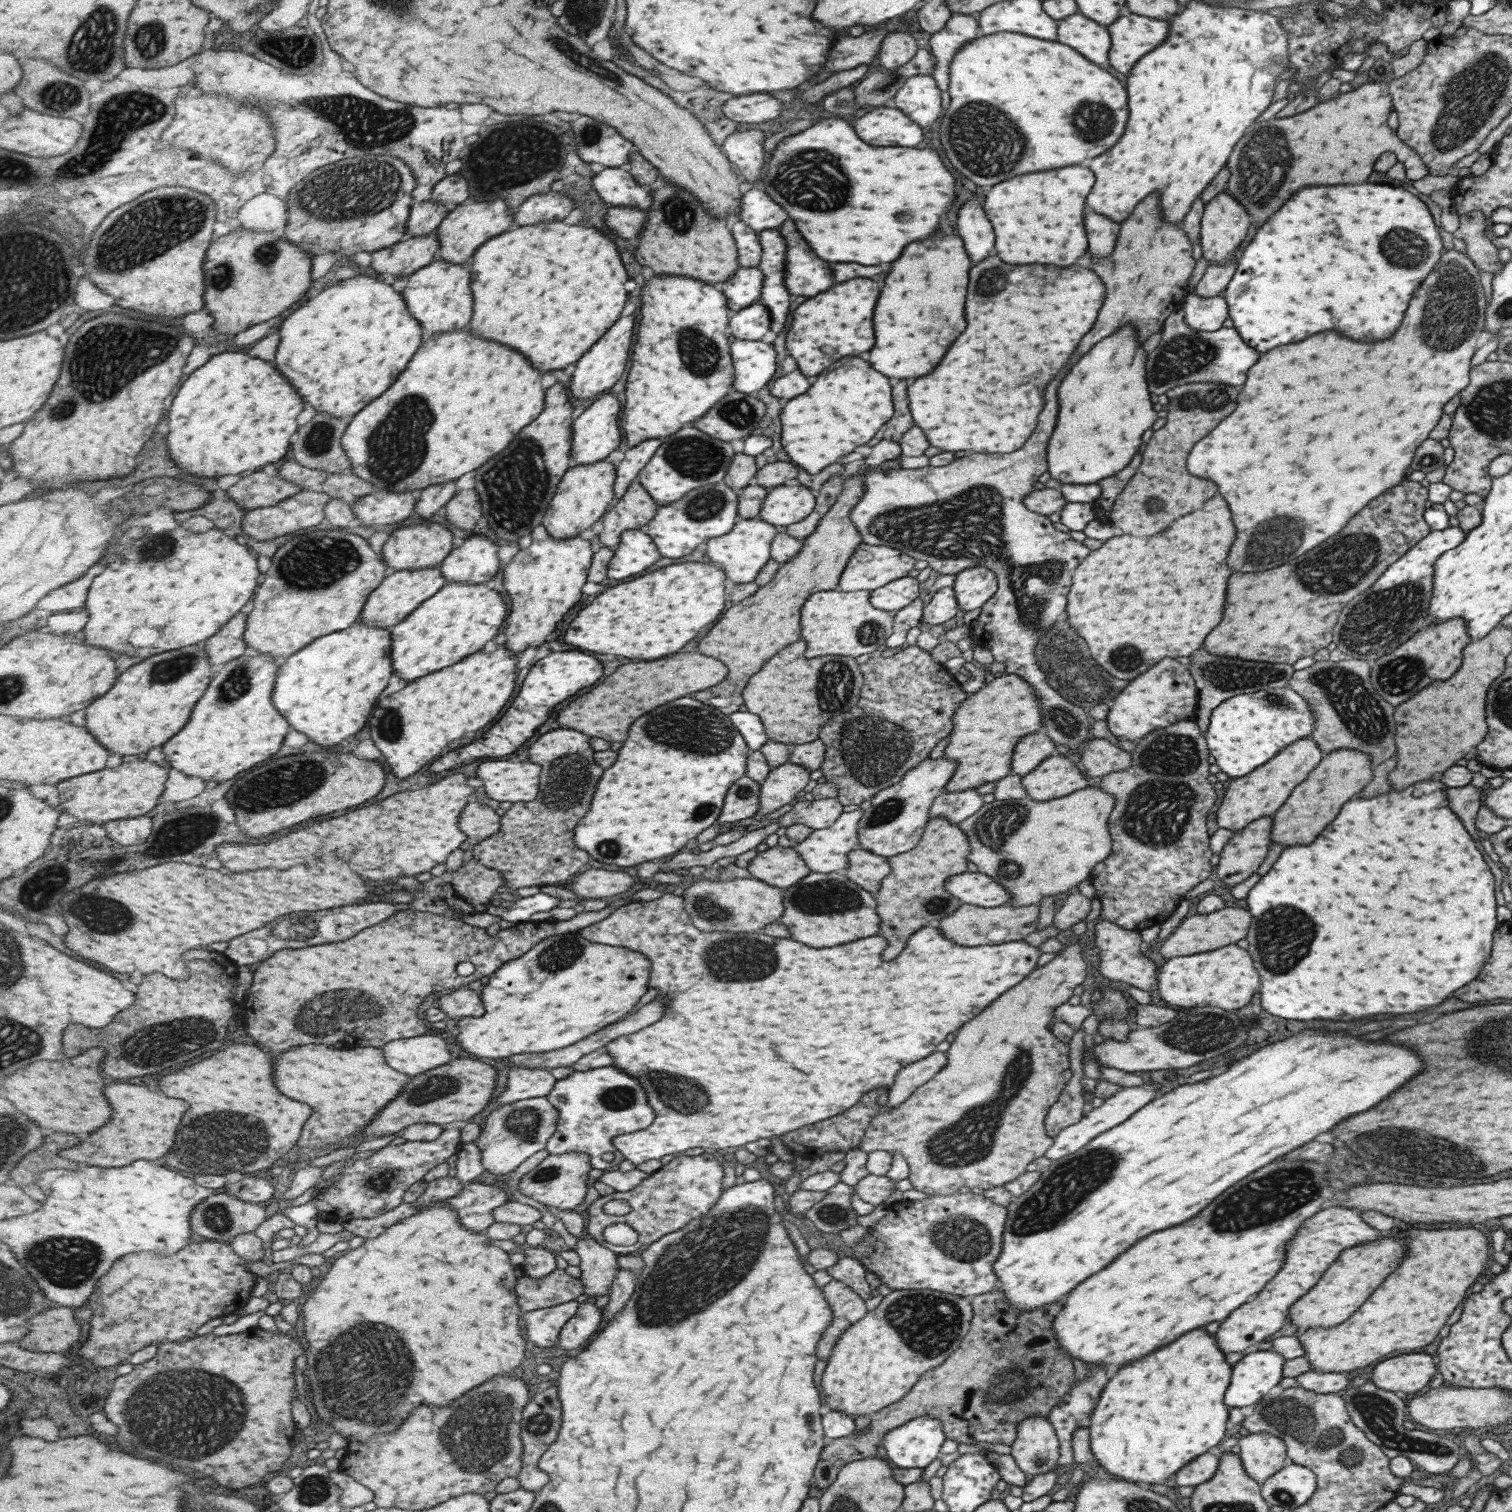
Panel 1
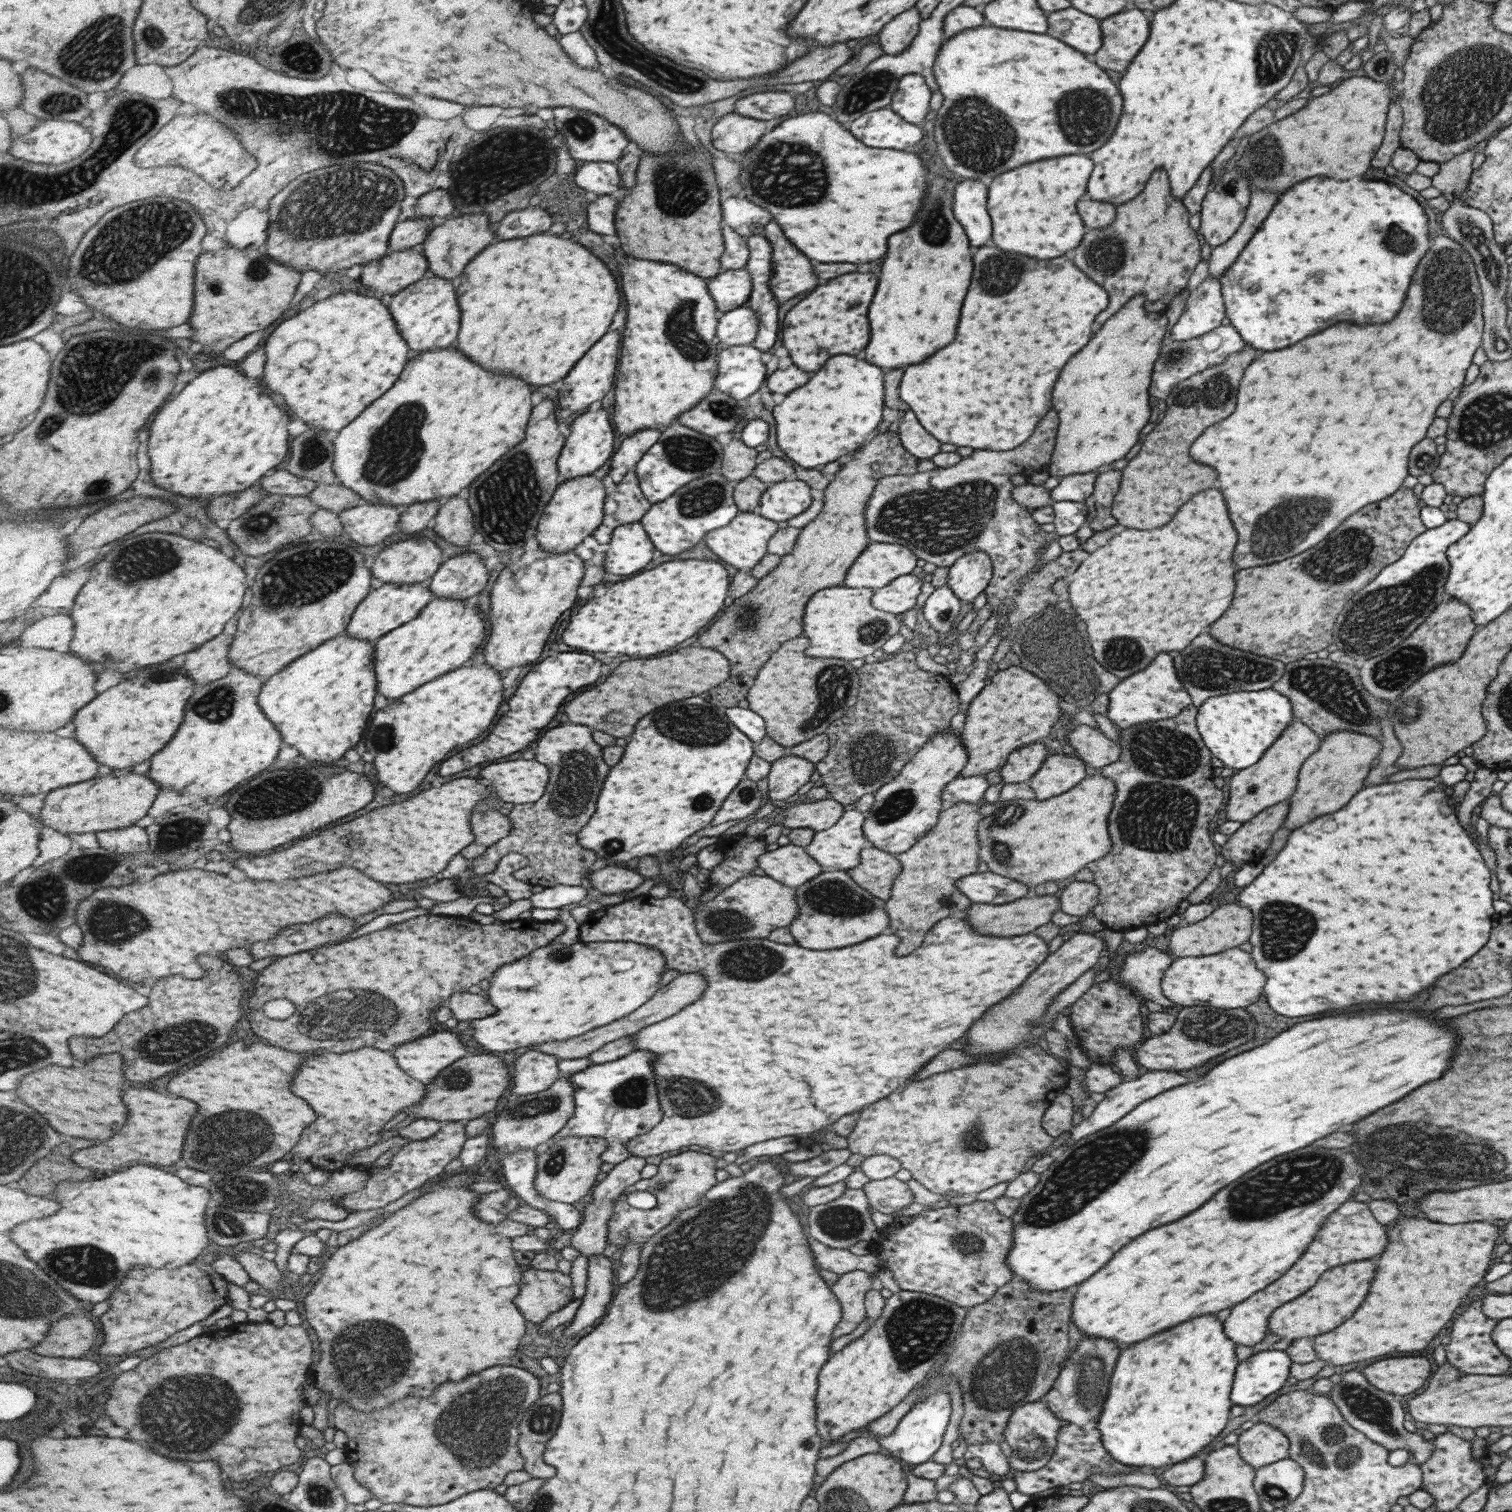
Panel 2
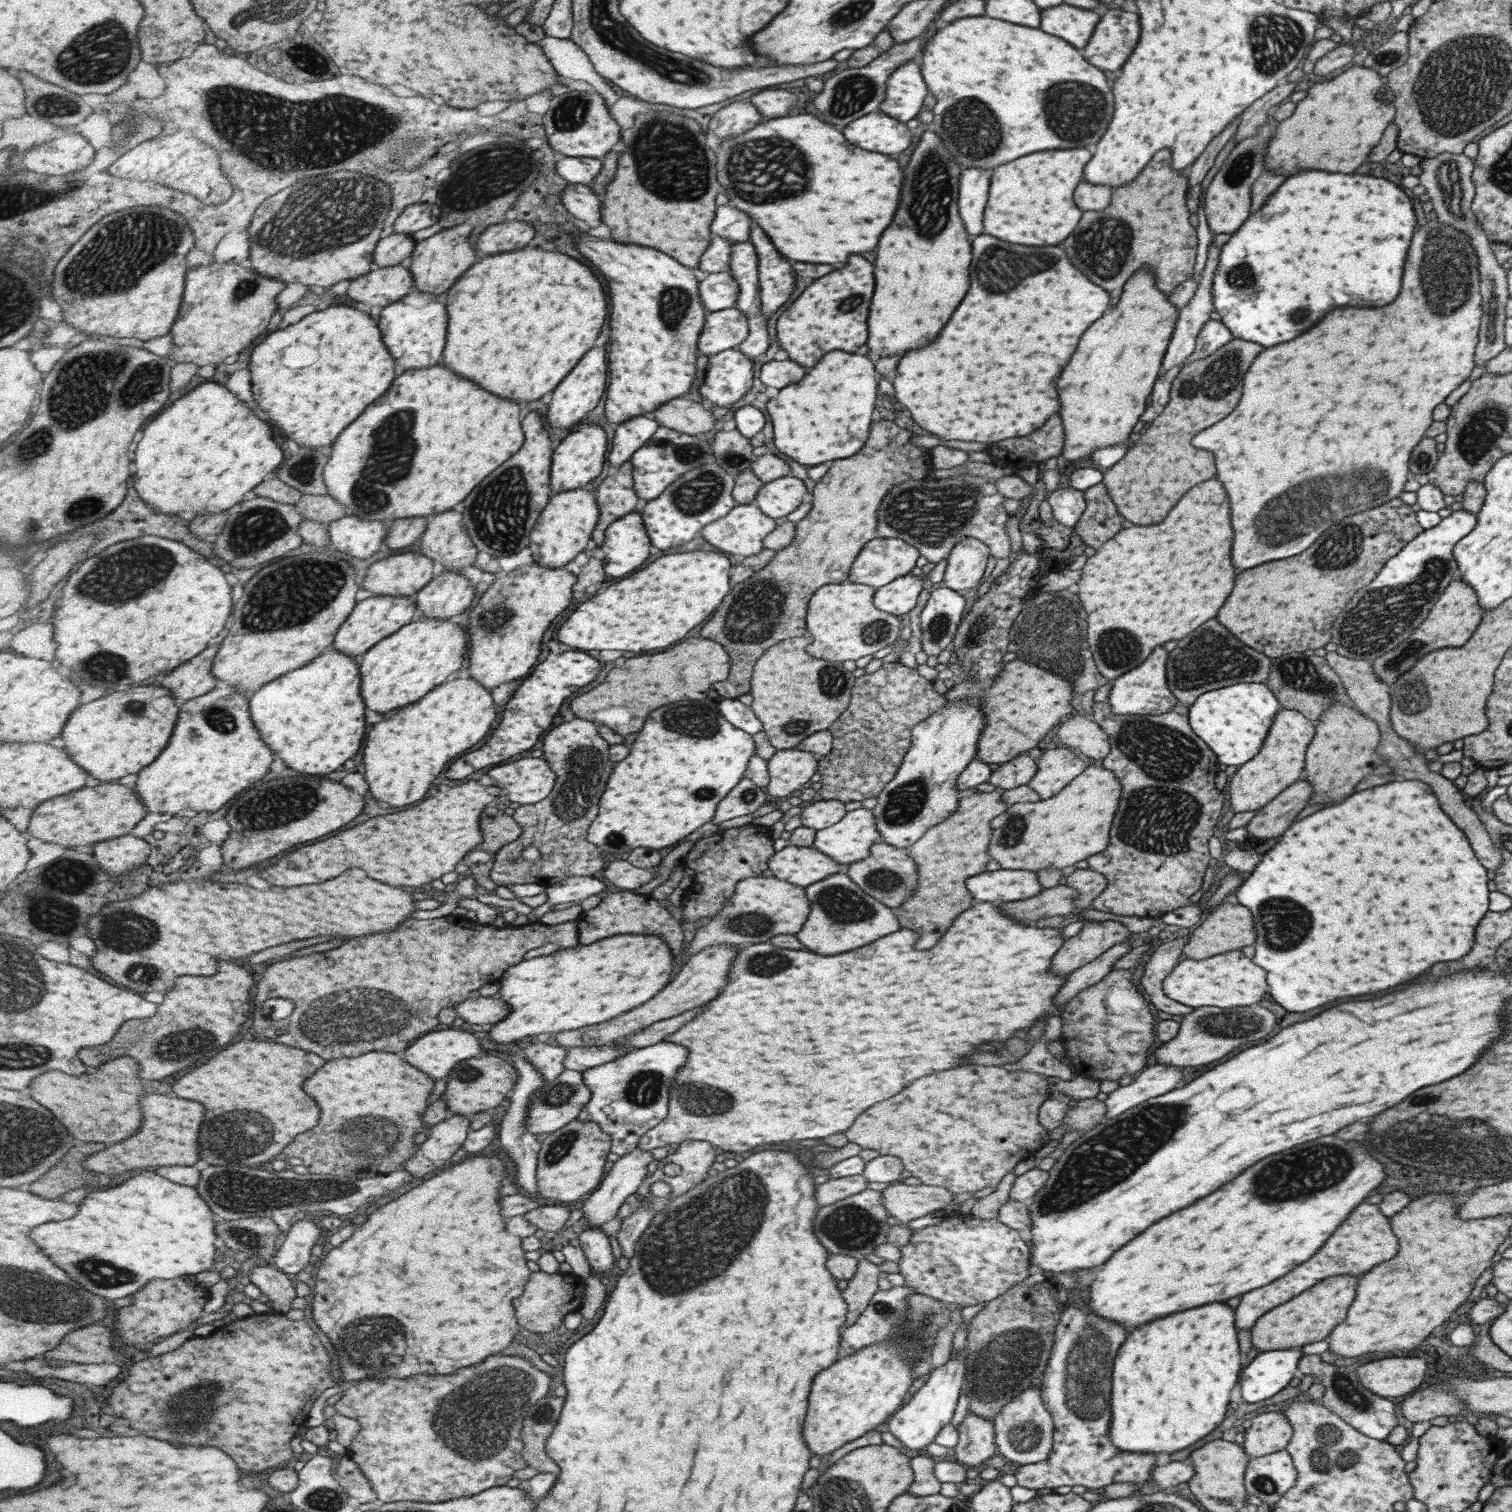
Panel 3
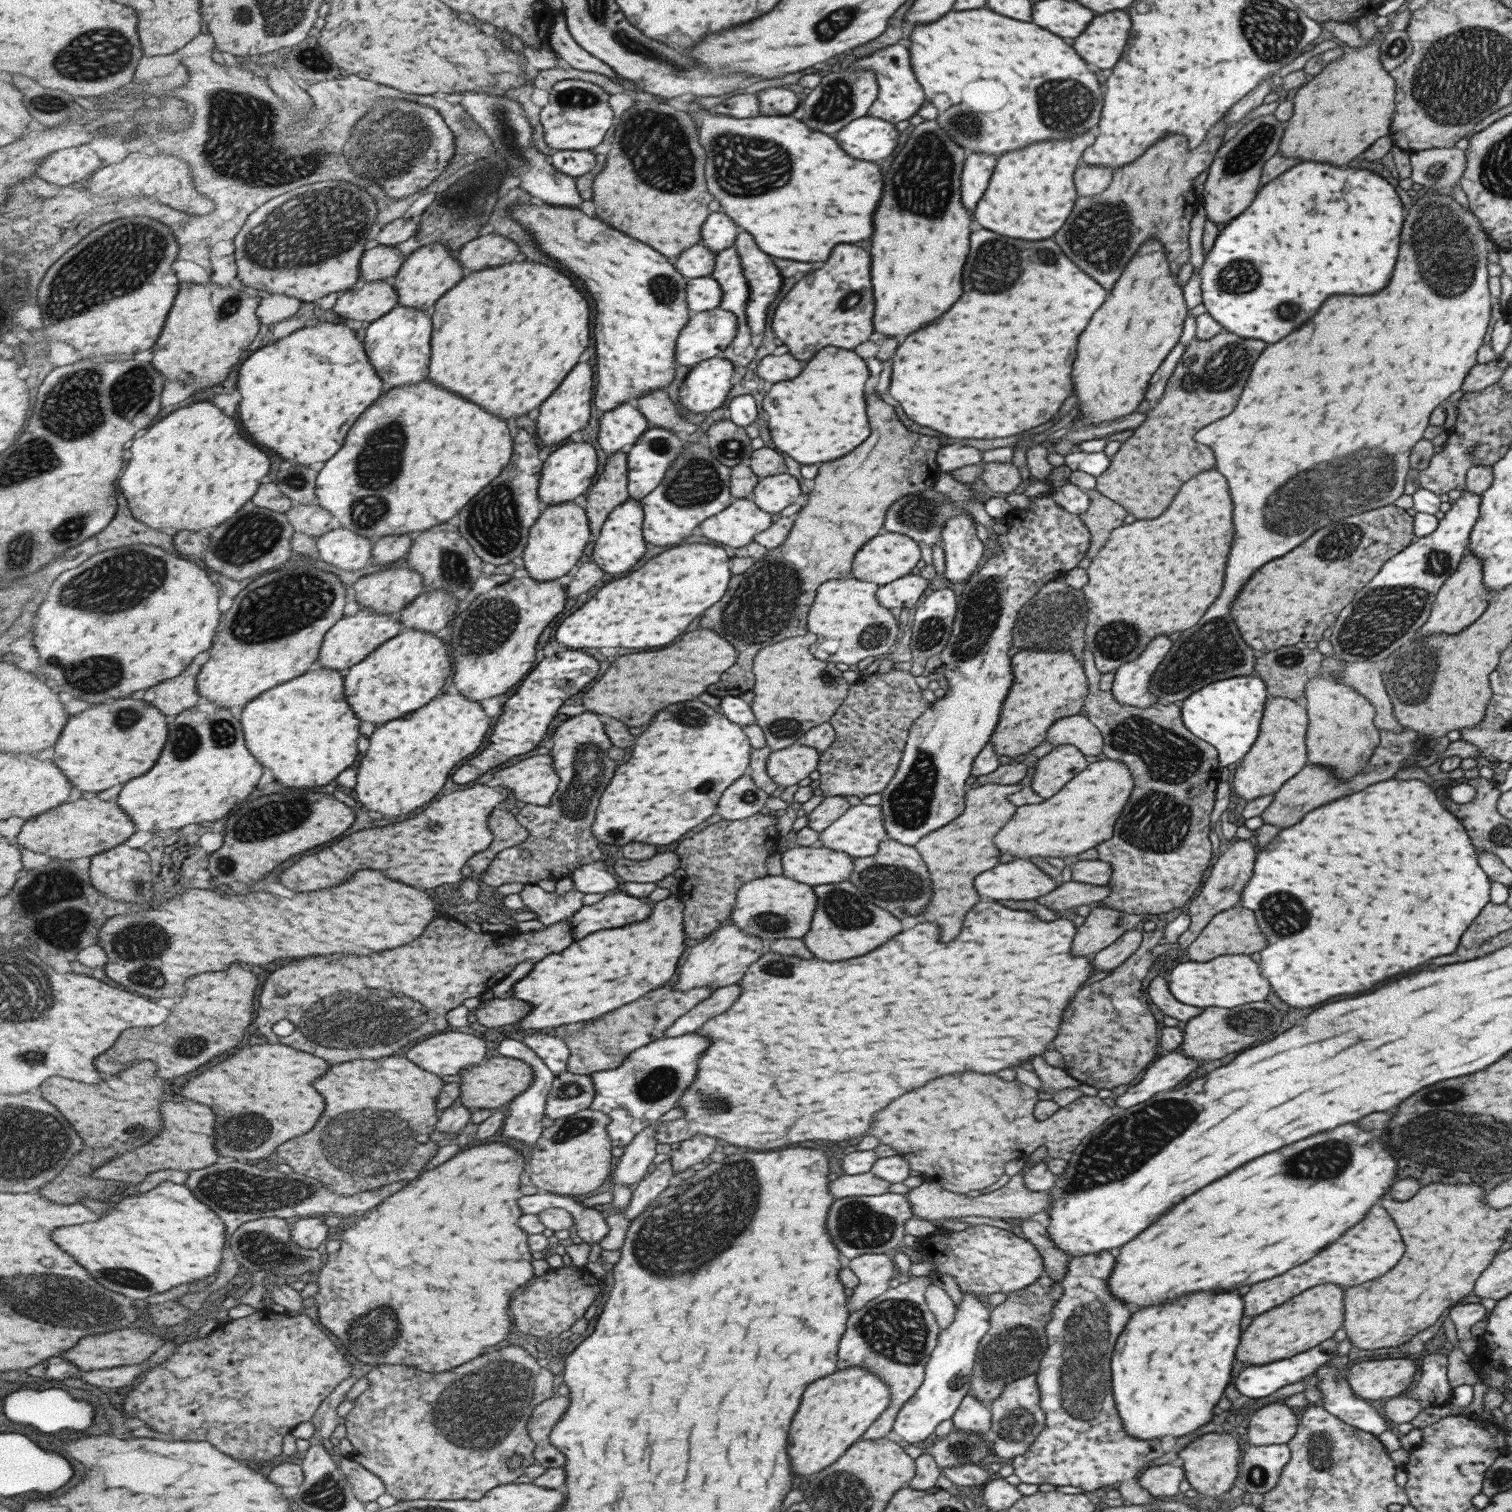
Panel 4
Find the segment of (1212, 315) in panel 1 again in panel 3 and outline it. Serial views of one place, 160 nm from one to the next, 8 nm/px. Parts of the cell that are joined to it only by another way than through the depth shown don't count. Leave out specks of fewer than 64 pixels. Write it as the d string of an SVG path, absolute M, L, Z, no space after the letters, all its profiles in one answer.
M1209 243L1206 252L1206 263L1201 273L1201 279L1196 286L1194 295L1180 309L1175 321L1173 333L1161 362L1161 372L1167 372L1173 366L1179 366L1195 351L1197 334L1201 332L1203 323L1209 320L1209 312L1213 311L1210 286L1213 271L1218 263L1219 248Z

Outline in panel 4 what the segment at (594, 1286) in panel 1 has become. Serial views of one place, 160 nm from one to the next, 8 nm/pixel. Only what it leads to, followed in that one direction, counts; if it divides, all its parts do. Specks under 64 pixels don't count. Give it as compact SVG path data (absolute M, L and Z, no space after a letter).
M681 1107L670 1110L661 1120L641 1131L623 1151L617 1165L612 1185L635 1187L649 1174L649 1166L657 1156L657 1127L664 1122L683 1118L686 1112Z

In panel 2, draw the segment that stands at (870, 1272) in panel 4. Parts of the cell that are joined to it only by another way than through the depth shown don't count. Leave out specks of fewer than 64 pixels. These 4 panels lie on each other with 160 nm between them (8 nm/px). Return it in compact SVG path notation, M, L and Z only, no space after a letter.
M853 1270L840 1274L833 1286L829 1288L837 1298L841 1308L841 1321L831 1333L831 1340L849 1334L865 1318L865 1293L871 1290L869 1273L864 1270Z

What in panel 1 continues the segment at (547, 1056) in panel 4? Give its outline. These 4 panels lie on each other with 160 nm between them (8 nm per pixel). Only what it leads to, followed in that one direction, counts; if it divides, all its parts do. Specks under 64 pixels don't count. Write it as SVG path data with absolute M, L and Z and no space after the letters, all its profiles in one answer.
M517 1067L511 1070L507 1090L497 1097L499 1104L510 1105L528 1098L547 1097L557 1085L551 1069Z

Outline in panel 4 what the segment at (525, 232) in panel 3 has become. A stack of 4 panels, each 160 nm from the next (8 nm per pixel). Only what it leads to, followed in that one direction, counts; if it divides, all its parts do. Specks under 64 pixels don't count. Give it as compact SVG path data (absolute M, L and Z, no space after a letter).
M489 233L468 242L459 252L458 261L469 273L479 272L487 266L503 266L517 258L519 245L502 234Z

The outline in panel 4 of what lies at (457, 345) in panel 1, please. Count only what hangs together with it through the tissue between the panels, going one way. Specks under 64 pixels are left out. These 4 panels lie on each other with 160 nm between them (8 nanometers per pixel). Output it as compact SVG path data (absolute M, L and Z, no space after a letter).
M424 380L419 384L405 384L405 386L399 386L379 397L360 416L357 426L353 426L353 430L349 431L344 448L339 450L335 457L320 470L316 482L316 502L323 508L330 510L333 516L341 521L343 528L371 538L373 543L376 543L383 536L391 536L392 534L423 533L434 526L451 520L453 516L457 516L471 498L475 498L485 486L489 486L495 478L499 477L499 474L503 473L512 462L513 449L514 439L511 438L511 430L509 430L505 420L499 420L493 414L485 412L481 406L477 406L477 404L473 404L473 402L469 402L453 392L443 390L443 387L439 387L439 384L431 380Z

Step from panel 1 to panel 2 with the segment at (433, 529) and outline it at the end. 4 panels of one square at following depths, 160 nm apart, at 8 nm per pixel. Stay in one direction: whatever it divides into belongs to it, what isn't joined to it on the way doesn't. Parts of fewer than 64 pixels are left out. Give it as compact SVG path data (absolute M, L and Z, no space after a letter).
M426 537L393 543L375 559L372 575L384 584L429 582L444 564L443 550Z

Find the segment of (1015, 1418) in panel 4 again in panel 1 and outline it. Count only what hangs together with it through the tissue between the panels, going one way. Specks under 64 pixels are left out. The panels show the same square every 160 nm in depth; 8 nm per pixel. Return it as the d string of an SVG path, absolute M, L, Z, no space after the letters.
M1041 1416L1021 1420L1009 1448L1017 1468L1029 1477L1057 1469L1058 1440L1054 1428Z

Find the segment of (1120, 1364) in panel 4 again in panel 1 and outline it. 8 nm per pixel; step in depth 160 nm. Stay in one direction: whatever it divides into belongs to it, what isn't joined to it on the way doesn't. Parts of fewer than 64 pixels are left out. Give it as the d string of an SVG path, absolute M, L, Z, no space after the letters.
M1197 1328L1169 1342L1169 1346L1121 1366L1100 1392L1089 1418L1090 1451L1098 1465L1122 1481L1141 1486L1157 1484L1224 1440L1229 1407L1225 1406L1223 1392L1229 1386L1232 1366L1223 1356L1215 1346L1215 1336Z

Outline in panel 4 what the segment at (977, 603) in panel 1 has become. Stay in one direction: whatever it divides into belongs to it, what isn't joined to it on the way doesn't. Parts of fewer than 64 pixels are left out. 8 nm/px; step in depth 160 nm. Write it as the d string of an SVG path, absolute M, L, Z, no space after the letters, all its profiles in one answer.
M961 513L945 520L939 544L944 554L943 577L958 588L977 570L983 552L983 542L975 535L970 515Z

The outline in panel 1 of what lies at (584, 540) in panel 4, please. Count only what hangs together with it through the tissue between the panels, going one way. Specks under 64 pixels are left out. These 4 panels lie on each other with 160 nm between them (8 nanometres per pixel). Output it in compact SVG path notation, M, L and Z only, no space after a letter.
M600 461L593 464L571 467L560 482L552 504L545 513L542 524L553 538L569 540L585 530L589 530L605 512L608 512L611 498L617 496L615 492L617 471L615 464Z

